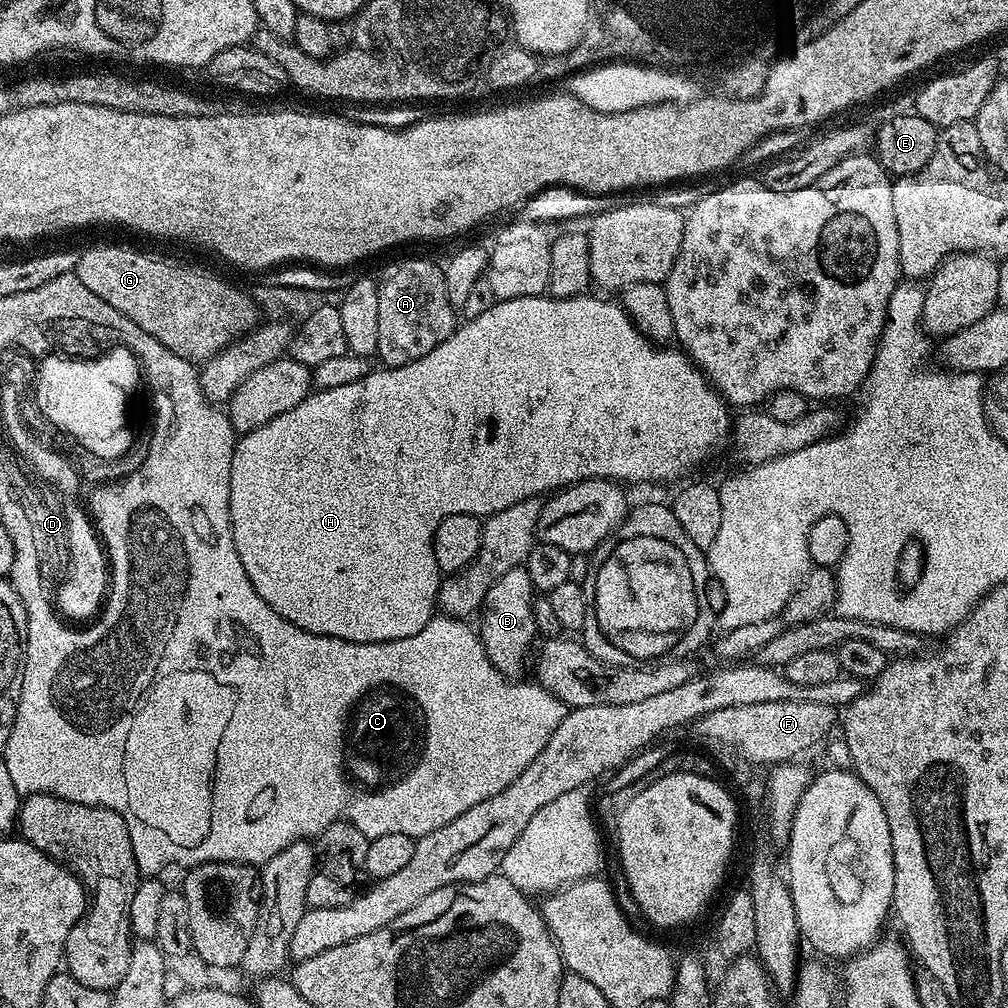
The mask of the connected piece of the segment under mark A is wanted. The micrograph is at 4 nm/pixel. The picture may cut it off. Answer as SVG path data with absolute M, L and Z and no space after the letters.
M422 258L394 262L383 270L377 284L379 294L376 356L385 367L397 368L425 357L456 330L458 314L455 305L449 300L443 267L439 263L436 265Z

